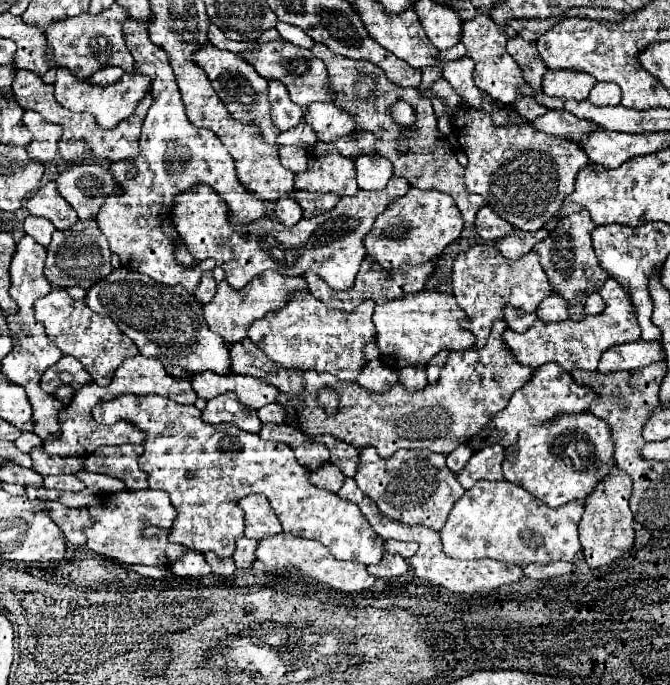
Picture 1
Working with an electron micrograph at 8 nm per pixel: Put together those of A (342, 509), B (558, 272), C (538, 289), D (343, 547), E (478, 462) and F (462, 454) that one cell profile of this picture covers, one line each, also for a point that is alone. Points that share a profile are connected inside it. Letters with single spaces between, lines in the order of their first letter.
A D
B
C
E
F

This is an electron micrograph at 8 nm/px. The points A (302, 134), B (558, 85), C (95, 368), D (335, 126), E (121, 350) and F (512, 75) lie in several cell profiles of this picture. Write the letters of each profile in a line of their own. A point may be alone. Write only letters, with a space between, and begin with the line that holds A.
A
B
C E
D
F

